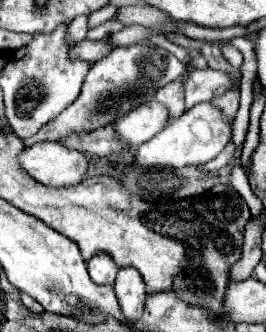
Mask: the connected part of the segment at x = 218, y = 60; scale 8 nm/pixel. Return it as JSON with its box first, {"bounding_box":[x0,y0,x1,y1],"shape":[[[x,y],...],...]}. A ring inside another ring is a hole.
{"bounding_box":[202,43,240,77],"shape":[[[204,43],[202,47],[202,53],[204,53],[204,59],[208,61],[208,67],[210,69],[218,69],[218,71],[228,71],[228,73],[236,73],[240,77],[240,71],[234,69],[220,53],[220,45],[218,43]]]}

